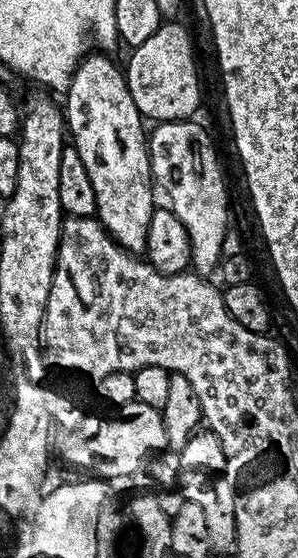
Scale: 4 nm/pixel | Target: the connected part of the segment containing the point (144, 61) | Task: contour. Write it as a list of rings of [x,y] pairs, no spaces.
[[[175,20],[159,25],[157,32],[145,44],[130,51],[131,59],[125,62],[125,77],[129,96],[137,104],[140,114],[152,123],[181,122],[192,117],[199,106],[199,70],[195,67],[196,47],[192,35]]]

